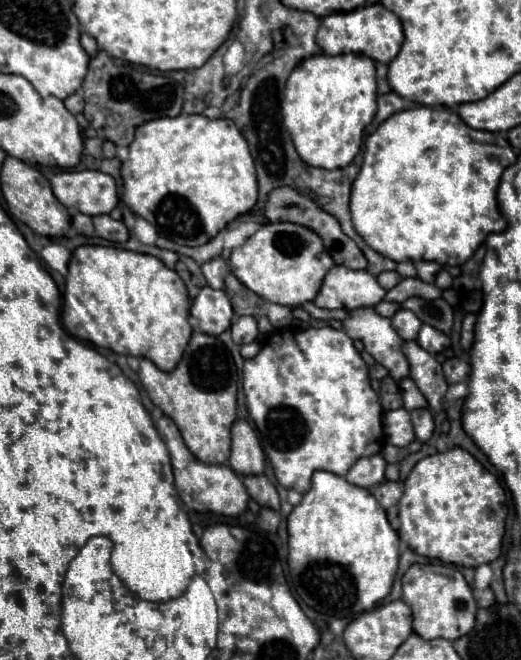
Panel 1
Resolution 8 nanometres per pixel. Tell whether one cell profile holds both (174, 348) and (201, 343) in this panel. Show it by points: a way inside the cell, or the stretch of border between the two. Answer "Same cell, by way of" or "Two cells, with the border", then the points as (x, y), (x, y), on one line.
Two cells, with the border (141, 359), (147, 358), (151, 360), (164, 372), (174, 371), (174, 368), (180, 363), (185, 347), (188, 347), (189, 339), (192, 339), (195, 329)

